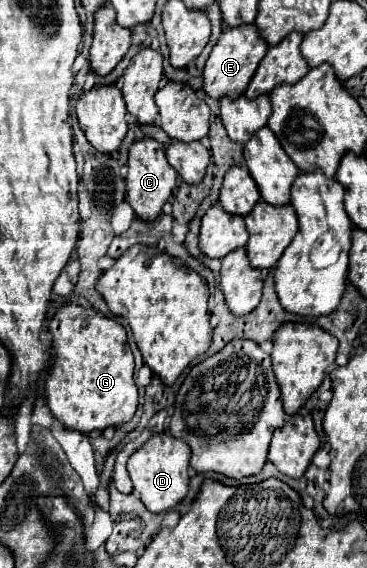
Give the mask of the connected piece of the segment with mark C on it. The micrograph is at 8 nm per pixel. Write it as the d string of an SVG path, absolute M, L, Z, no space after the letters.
M139 139L129 147L129 159L127 159L127 201L133 207L133 211L145 219L153 221L159 213L163 203L171 197L175 185L177 185L177 171L167 163L163 145L155 139Z

